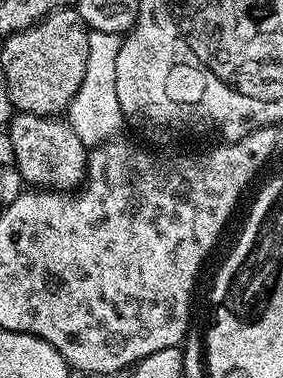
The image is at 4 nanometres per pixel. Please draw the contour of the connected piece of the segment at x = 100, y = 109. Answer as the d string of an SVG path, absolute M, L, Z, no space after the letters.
M108 31L88 32L88 63L84 67L84 79L66 109L64 117L72 131L88 146L100 145L117 138L124 124L120 99L116 99L116 55L120 55L122 37Z

